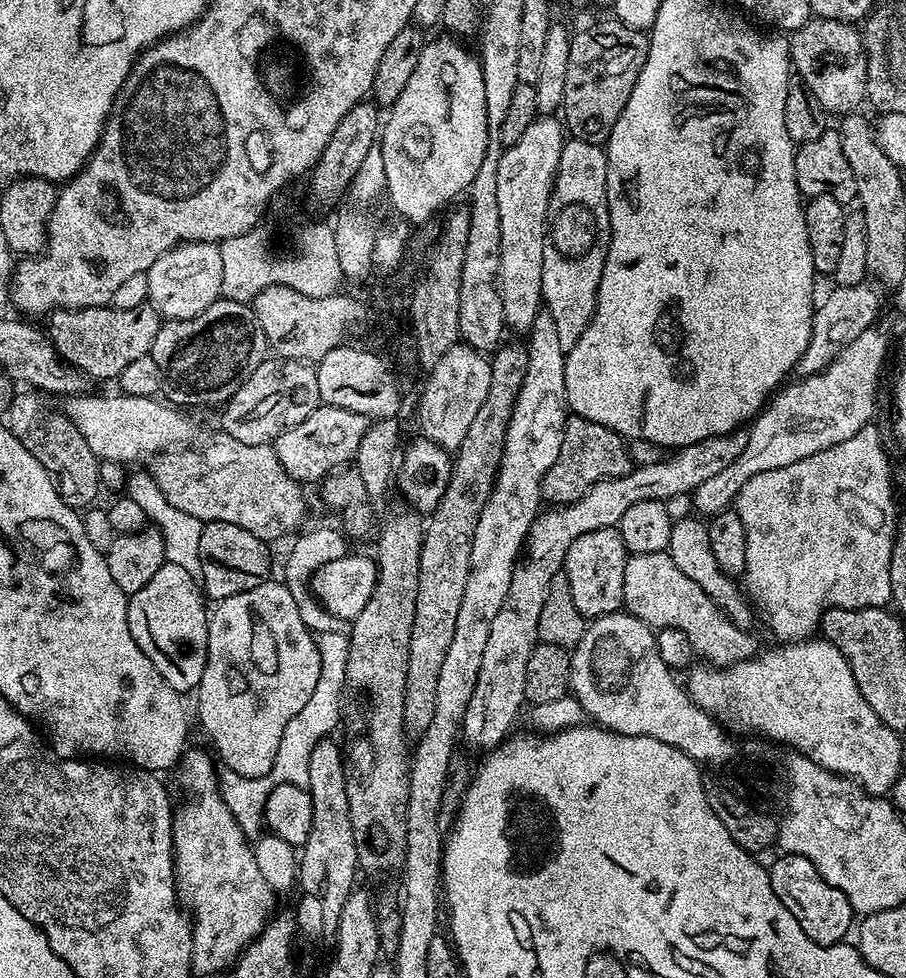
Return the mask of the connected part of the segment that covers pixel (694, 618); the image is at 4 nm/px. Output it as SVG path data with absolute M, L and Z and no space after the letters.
M667 551L655 552L654 554L632 554L626 562L626 582L624 583L624 608L630 615L636 616L642 622L646 622L653 630L673 628L686 634L690 640L690 646L695 655L700 656L705 665L714 668L729 668L743 660L751 660L757 655L756 640L751 631L739 628L726 613L715 604L698 586L698 582L686 578L678 566L674 566L674 558L670 558Z

